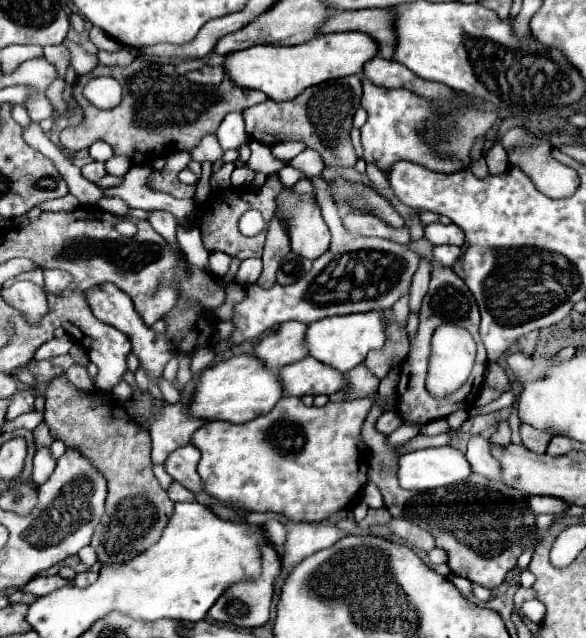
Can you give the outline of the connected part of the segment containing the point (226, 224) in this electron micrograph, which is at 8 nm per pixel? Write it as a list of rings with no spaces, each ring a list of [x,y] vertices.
[[[276,174],[268,176],[266,184],[262,188],[226,188],[226,190],[218,190],[214,198],[208,200],[208,212],[210,212],[210,220],[208,220],[208,234],[204,232],[202,234],[202,240],[204,240],[204,246],[208,248],[208,251],[220,251],[230,254],[232,258],[238,256],[238,260],[246,260],[246,258],[260,258],[262,256],[262,248],[264,248],[264,238],[266,238],[266,232],[260,232],[258,236],[254,238],[246,238],[240,234],[238,230],[238,220],[240,216],[250,210],[250,208],[256,208],[268,216],[264,216],[266,224],[272,220],[274,216],[274,210],[276,210],[276,194],[282,190],[282,184],[278,182]]]

